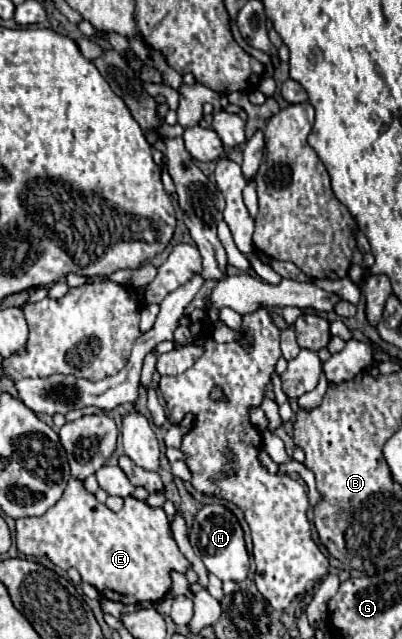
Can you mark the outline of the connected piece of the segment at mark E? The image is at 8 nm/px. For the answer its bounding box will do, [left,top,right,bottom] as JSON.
[17,477,191,605]

